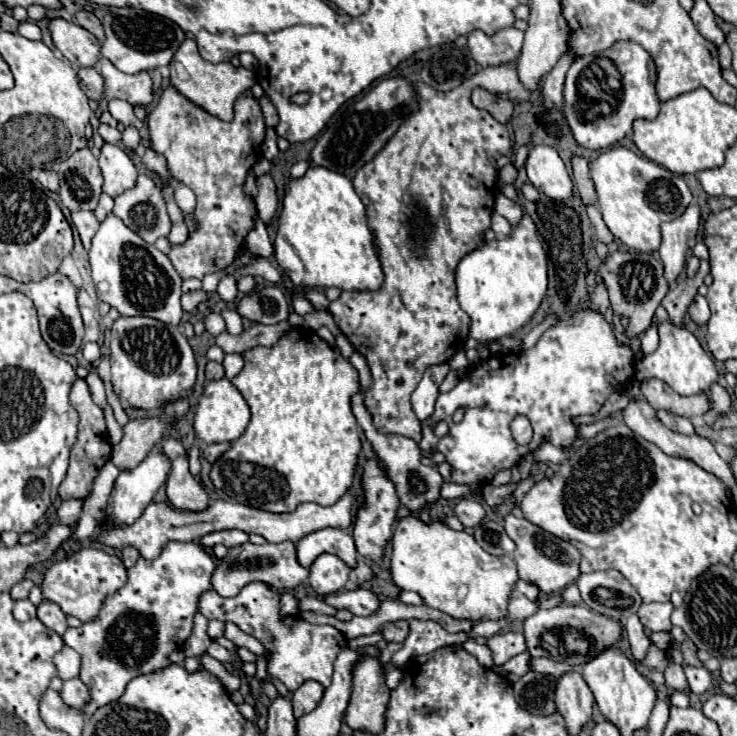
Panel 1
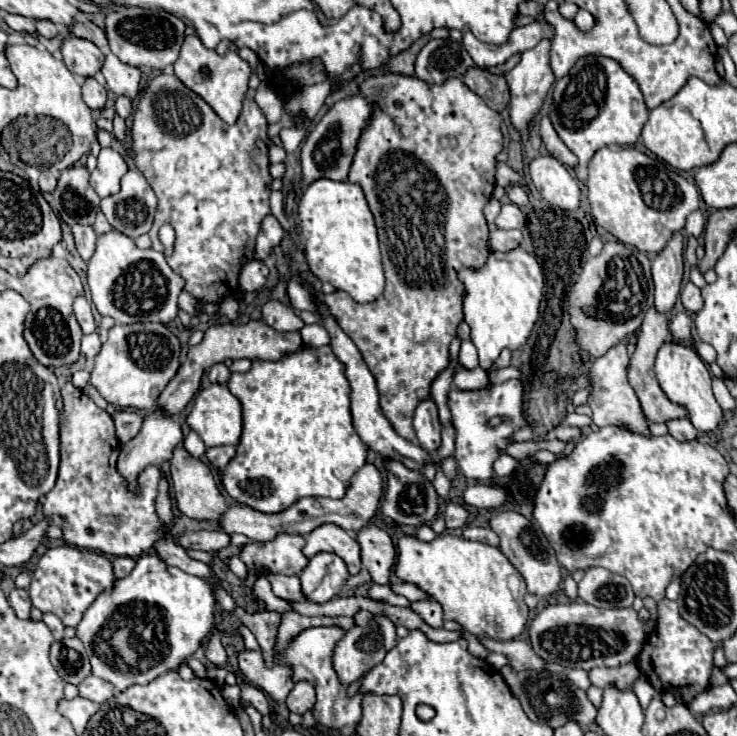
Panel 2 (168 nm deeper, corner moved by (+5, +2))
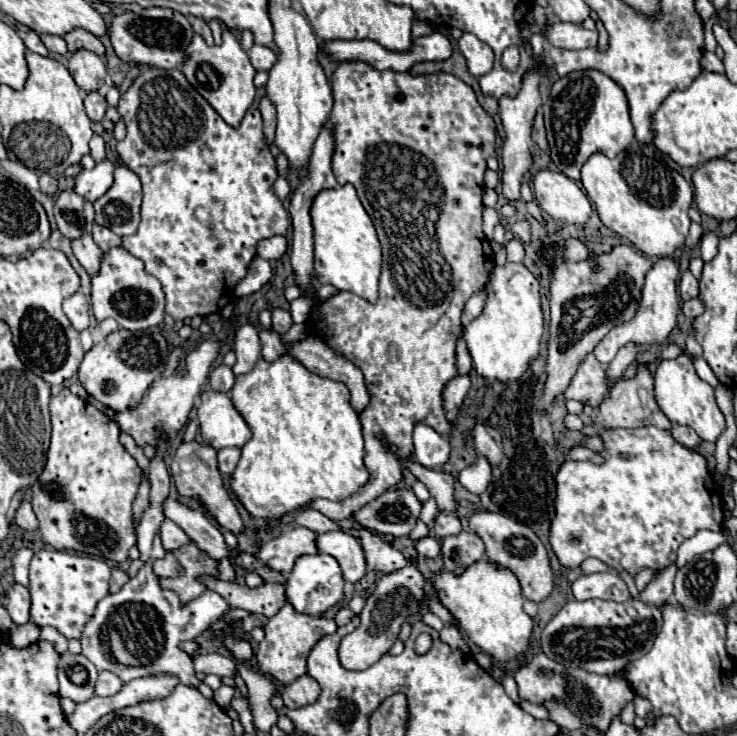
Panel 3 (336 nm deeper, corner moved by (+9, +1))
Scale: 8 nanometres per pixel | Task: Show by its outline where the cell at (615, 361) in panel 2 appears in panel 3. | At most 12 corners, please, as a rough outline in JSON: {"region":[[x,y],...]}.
{"region":[[588,353],[564,397],[598,407],[608,393],[606,373]]}

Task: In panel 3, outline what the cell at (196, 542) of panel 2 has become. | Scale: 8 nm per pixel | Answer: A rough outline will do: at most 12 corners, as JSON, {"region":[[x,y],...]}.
{"region":[[170,519],[160,525],[166,551],[190,543],[188,535]]}

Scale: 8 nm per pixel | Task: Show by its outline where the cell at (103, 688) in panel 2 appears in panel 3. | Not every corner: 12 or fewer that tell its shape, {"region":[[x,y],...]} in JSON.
{"region":[[102,671],[96,681],[96,695],[110,697],[122,689],[122,679]]}

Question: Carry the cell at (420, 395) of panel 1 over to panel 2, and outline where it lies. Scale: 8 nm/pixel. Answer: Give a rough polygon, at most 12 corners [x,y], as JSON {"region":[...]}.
{"region":[[432,398],[414,410],[414,430],[424,450],[440,446],[438,408]]}

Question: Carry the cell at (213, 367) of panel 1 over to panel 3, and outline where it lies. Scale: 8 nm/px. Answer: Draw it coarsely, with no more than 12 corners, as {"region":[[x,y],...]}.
{"region":[[226,365],[210,373],[210,387],[228,393],[234,387],[234,373]]}

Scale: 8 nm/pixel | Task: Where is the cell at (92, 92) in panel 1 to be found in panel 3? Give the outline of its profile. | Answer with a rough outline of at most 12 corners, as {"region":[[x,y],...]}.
{"region":[[98,91],[84,95],[86,115],[94,123],[104,119],[106,99]]}

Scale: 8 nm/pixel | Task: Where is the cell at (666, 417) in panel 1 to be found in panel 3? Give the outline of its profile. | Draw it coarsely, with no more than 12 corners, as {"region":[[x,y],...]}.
{"region":[[672,425],[672,435],[688,449],[700,447],[700,437],[684,425]]}

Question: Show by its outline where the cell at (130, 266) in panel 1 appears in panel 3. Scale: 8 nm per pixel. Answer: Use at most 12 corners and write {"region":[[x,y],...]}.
{"region":[[122,247],[92,277],[96,321],[138,331],[164,321],[158,279]]}

